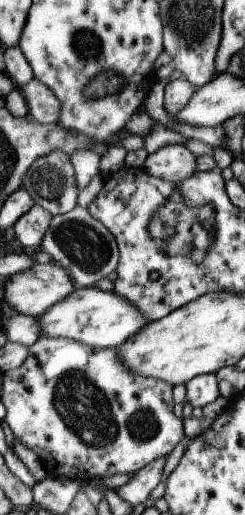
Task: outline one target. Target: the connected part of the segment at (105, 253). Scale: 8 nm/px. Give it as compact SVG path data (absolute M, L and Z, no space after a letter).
M80 205L70 212L54 215L39 249L52 256L52 262L62 266L70 275L76 289L94 287L94 284L117 270L119 250L114 235L96 220L87 208Z

